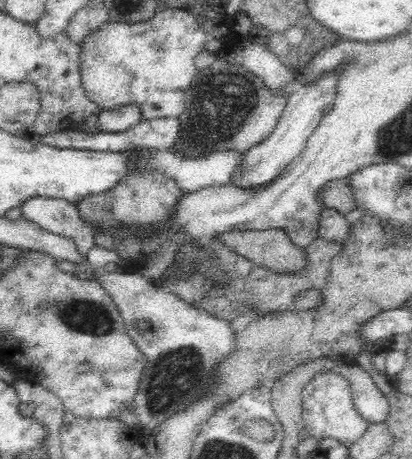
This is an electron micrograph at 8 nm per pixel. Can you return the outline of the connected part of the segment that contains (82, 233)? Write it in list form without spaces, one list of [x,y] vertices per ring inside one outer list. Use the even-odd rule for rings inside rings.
[[[32,197],[20,205],[21,218],[34,221],[44,230],[54,234],[60,234],[66,238],[73,238],[78,253],[86,255],[94,246],[94,227],[80,219],[80,213],[76,203],[70,203],[64,199],[51,199],[44,197]]]

